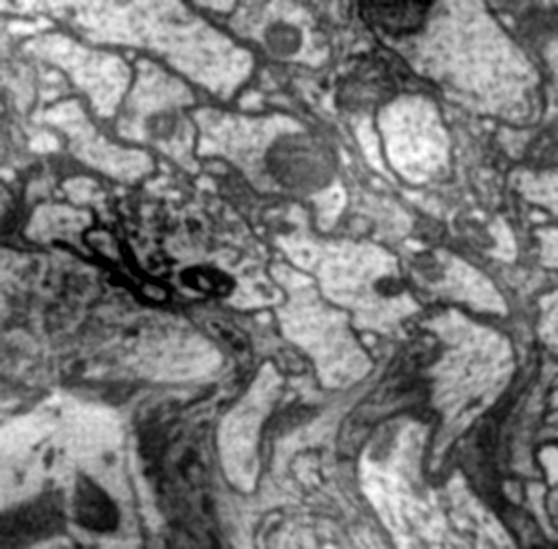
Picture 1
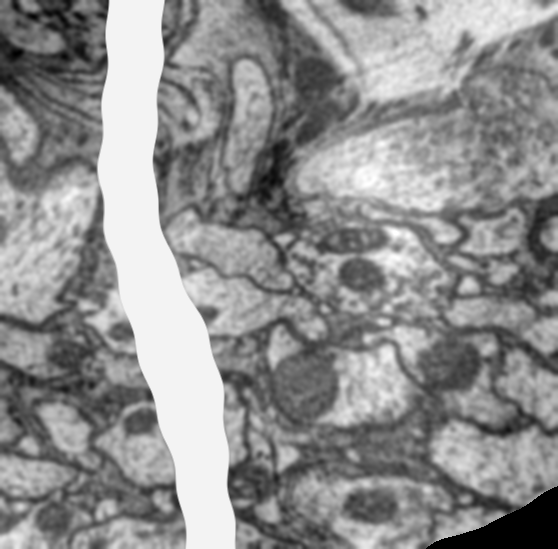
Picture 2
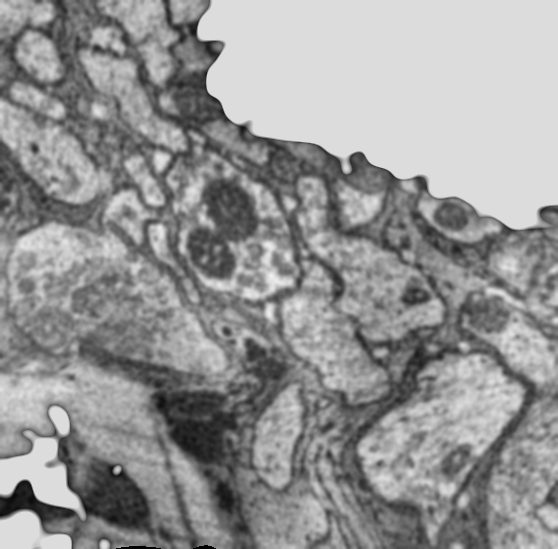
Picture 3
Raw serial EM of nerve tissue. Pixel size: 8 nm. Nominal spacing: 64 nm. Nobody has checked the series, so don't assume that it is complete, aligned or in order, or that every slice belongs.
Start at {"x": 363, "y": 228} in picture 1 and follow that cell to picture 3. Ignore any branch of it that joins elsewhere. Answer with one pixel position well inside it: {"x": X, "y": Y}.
{"x": 397, "y": 237}

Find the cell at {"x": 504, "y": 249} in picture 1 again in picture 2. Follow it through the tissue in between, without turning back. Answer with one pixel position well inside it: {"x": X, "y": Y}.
{"x": 69, "y": 432}

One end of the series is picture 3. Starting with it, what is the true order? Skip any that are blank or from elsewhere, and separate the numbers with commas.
3, 2, 1

